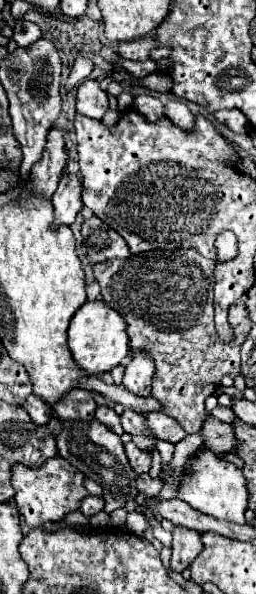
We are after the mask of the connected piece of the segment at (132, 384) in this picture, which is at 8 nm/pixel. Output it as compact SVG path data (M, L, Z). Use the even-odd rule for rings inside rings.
M146 352L130 354L124 372L124 386L126 390L134 392L136 396L150 396L150 384L154 376L154 362Z

